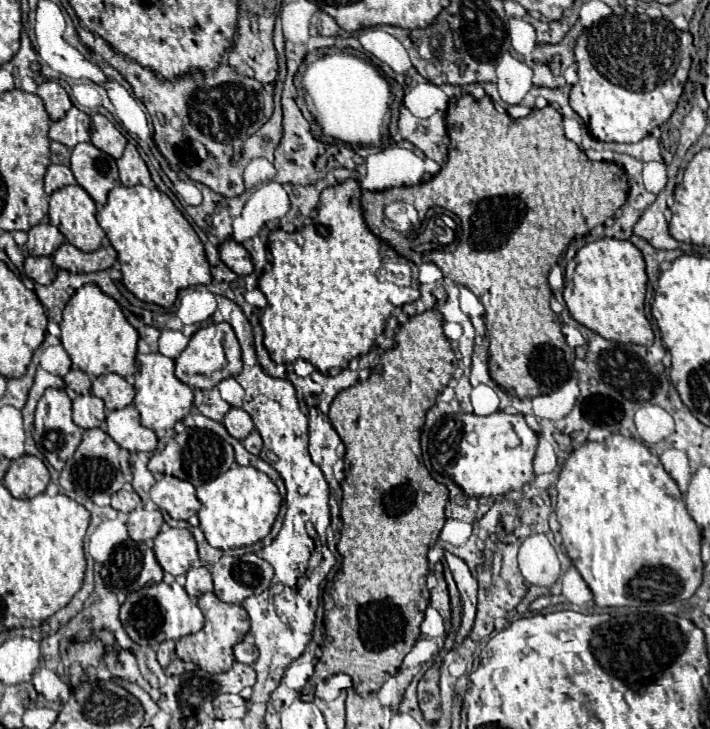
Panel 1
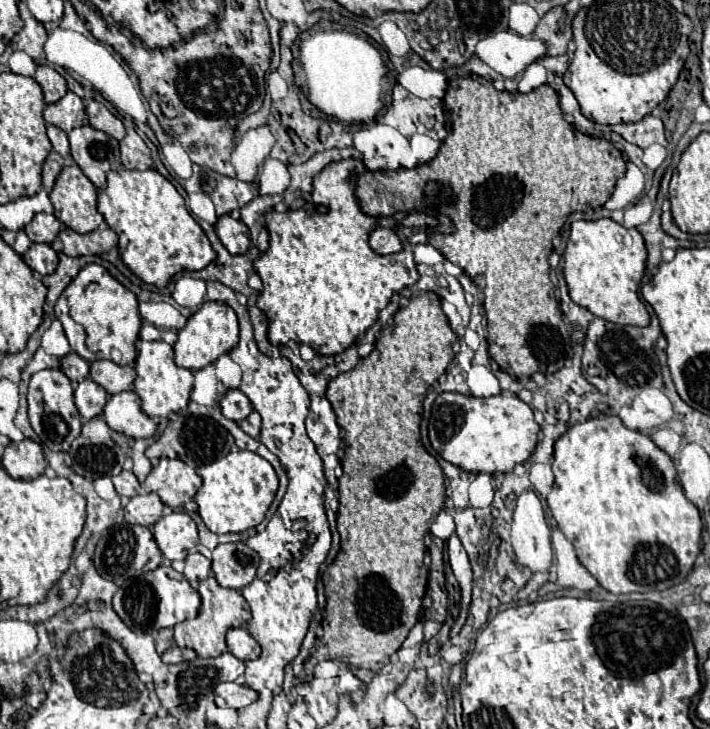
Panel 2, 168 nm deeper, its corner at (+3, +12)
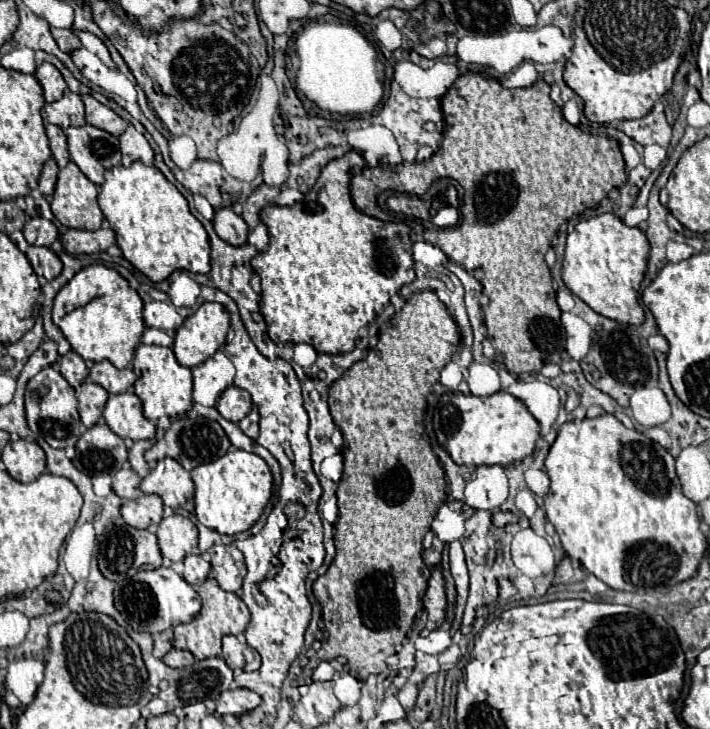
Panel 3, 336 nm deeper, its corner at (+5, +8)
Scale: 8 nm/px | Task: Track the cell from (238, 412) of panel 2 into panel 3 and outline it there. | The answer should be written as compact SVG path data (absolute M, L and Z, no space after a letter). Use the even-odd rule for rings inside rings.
M229 386L227 390L223 390L223 394L219 396L219 402L217 402L219 414L229 422L243 420L243 416L247 416L251 412L251 408L253 408L251 394L237 386Z

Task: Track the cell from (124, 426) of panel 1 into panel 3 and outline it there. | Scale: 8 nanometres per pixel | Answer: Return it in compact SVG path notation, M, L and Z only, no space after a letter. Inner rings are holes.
M133 390L123 394L111 394L103 410L107 426L121 438L131 440L151 440L155 438L155 424L143 416L141 400Z

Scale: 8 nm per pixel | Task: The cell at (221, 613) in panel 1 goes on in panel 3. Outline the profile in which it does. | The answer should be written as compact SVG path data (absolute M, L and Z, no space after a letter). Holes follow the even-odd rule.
M207 578L197 588L197 594L203 600L203 608L195 616L193 622L181 624L181 626L175 626L173 628L175 630L175 648L189 650L197 660L205 660L205 658L211 658L211 656L219 656L221 654L221 638L225 634L239 636L239 634L245 632L245 628L249 624L249 610L247 610L245 602L237 594L221 590L215 578Z

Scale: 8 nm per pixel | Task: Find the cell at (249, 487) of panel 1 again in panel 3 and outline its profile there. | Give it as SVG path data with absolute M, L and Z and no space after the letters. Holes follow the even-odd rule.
M229 450L219 460L193 468L191 480L195 484L197 520L219 534L229 536L249 530L263 514L263 508L267 506L273 492L273 476L267 462L245 450Z

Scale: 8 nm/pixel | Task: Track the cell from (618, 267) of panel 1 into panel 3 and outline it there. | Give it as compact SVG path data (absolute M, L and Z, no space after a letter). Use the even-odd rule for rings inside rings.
M599 214L581 220L567 236L561 276L565 286L597 314L621 324L643 324L645 312L639 304L639 290L647 270L649 240L641 228L629 228L615 214Z

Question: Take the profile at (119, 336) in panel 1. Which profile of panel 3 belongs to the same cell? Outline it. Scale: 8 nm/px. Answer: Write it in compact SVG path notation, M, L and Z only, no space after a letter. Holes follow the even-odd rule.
M93 264L79 270L55 296L53 322L61 328L71 348L85 360L109 360L115 368L131 364L145 330L143 300L113 268Z

